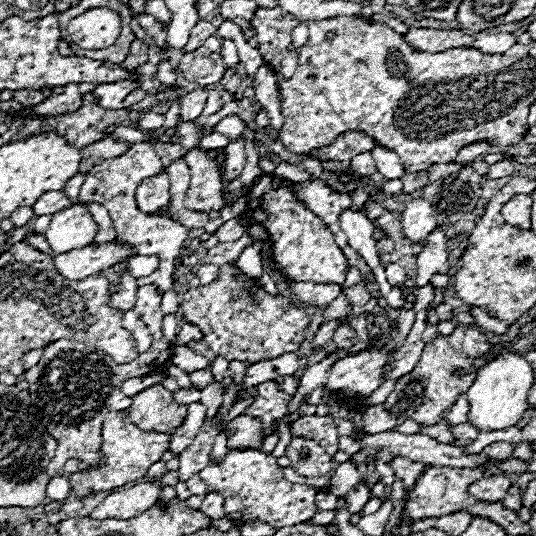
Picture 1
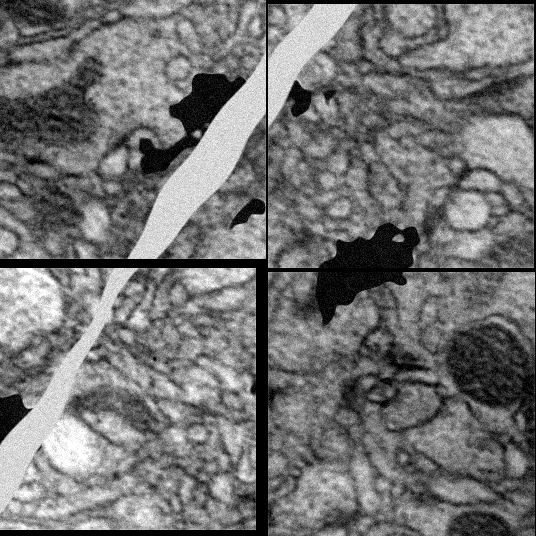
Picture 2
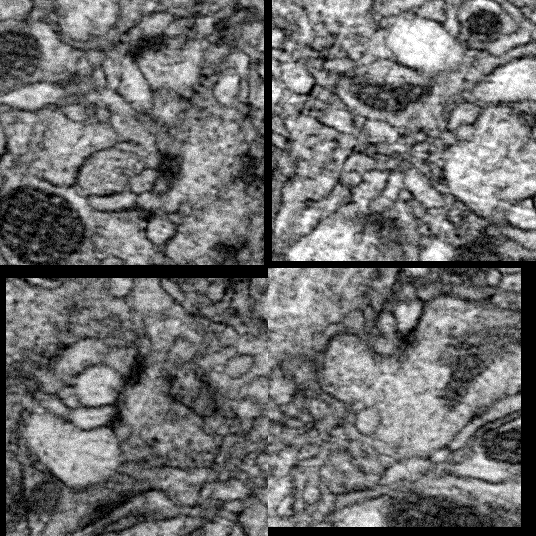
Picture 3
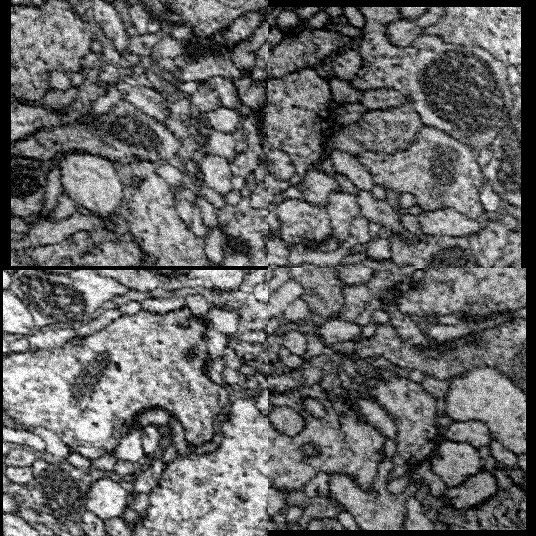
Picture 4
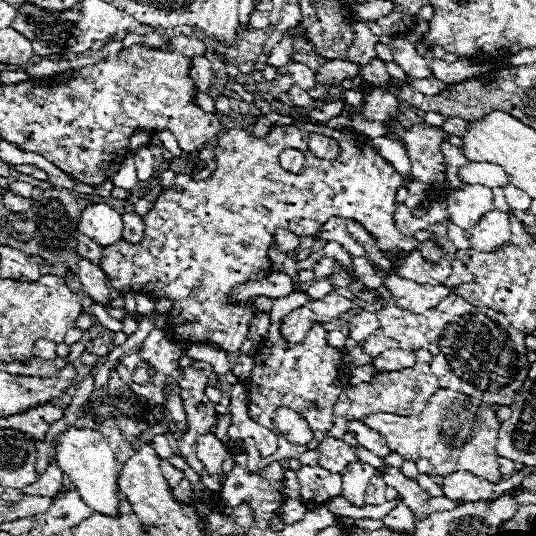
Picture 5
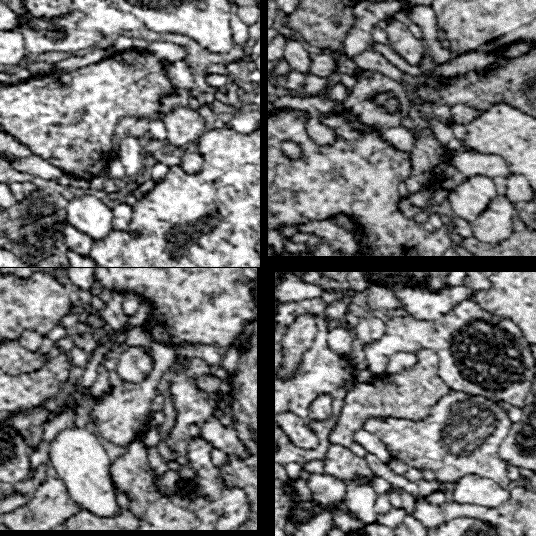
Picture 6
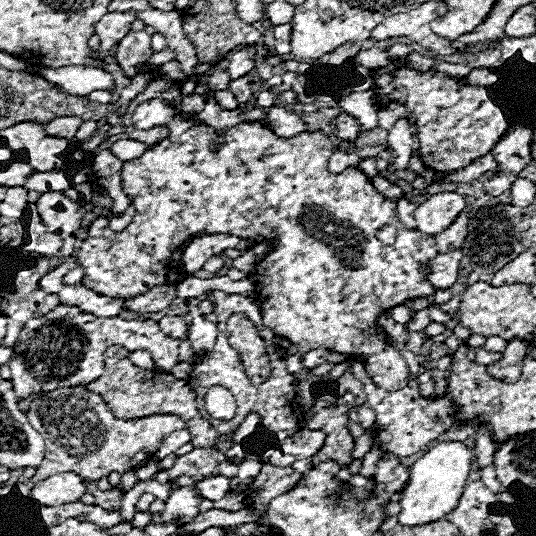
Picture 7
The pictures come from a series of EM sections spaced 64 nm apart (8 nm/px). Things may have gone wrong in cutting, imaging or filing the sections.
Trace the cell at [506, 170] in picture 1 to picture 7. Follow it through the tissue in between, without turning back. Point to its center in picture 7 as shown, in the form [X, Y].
[523, 193]

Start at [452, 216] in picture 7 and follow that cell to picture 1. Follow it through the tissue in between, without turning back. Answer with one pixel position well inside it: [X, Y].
[418, 220]

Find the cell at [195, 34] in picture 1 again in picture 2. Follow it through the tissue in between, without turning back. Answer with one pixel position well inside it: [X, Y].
[277, 16]

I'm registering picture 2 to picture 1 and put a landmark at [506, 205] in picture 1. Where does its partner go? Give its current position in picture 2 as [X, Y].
[11, 230]

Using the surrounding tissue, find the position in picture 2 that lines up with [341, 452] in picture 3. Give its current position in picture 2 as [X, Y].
[210, 43]

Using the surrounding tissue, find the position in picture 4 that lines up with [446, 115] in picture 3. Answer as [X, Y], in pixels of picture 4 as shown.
[77, 102]

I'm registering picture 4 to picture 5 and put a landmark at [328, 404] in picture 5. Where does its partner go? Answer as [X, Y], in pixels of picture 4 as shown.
[313, 143]

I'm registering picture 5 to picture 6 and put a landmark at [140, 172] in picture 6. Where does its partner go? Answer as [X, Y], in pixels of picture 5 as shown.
[149, 174]

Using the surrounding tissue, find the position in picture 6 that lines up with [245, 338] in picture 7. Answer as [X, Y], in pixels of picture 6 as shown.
[296, 342]

